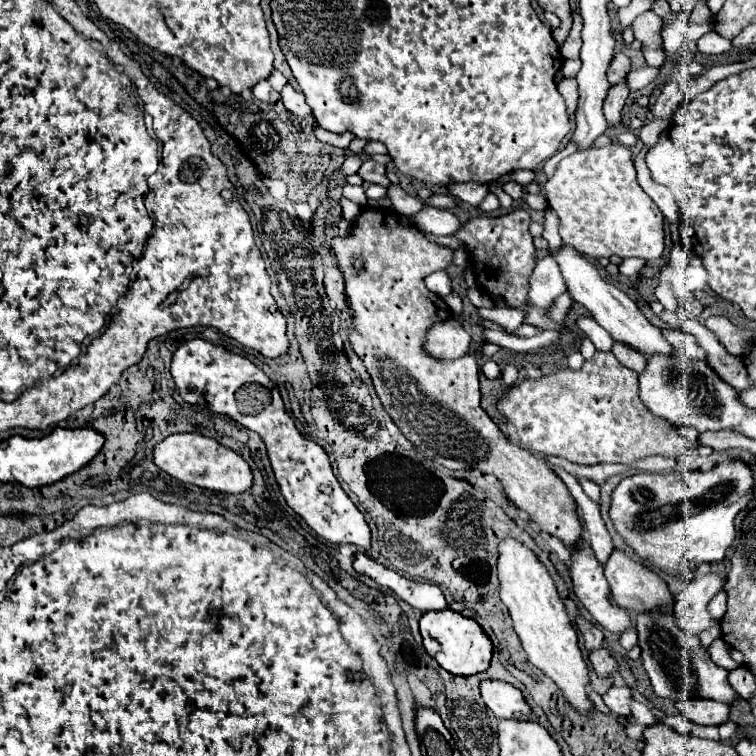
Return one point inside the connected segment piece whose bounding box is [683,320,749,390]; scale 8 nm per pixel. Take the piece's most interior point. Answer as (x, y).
(728, 367)

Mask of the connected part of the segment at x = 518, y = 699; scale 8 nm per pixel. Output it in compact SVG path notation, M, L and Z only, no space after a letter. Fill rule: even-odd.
M483 680L481 696L497 718L515 718L521 710L529 710L521 690L501 680Z

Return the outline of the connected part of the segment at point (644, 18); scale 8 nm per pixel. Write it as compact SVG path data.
M651 10L639 14L633 20L631 30L633 30L635 38L643 44L643 48L651 48L651 50L661 50L663 48L663 40L661 40L661 18L657 14L653 14Z

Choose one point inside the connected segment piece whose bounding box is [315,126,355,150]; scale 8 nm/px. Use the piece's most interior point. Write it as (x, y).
(343, 140)

